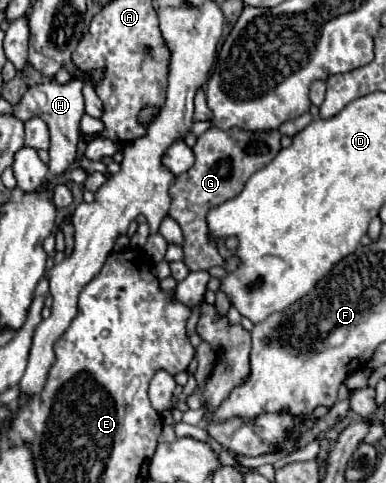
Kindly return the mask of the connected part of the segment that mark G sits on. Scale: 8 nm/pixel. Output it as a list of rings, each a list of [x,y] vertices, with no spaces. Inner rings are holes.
[[[210,127],[206,133],[202,133],[196,139],[196,145],[192,147],[194,151],[194,165],[182,173],[176,175],[172,187],[170,187],[170,197],[172,205],[168,211],[168,217],[172,217],[184,235],[182,251],[184,251],[184,265],[190,271],[208,271],[212,267],[224,267],[224,259],[216,251],[216,243],[208,239],[208,225],[206,225],[206,213],[222,205],[228,199],[234,199],[238,191],[246,185],[246,179],[258,169],[262,169],[274,155],[280,151],[280,133],[278,131],[244,131],[244,129],[228,129],[222,131],[218,127]]]

